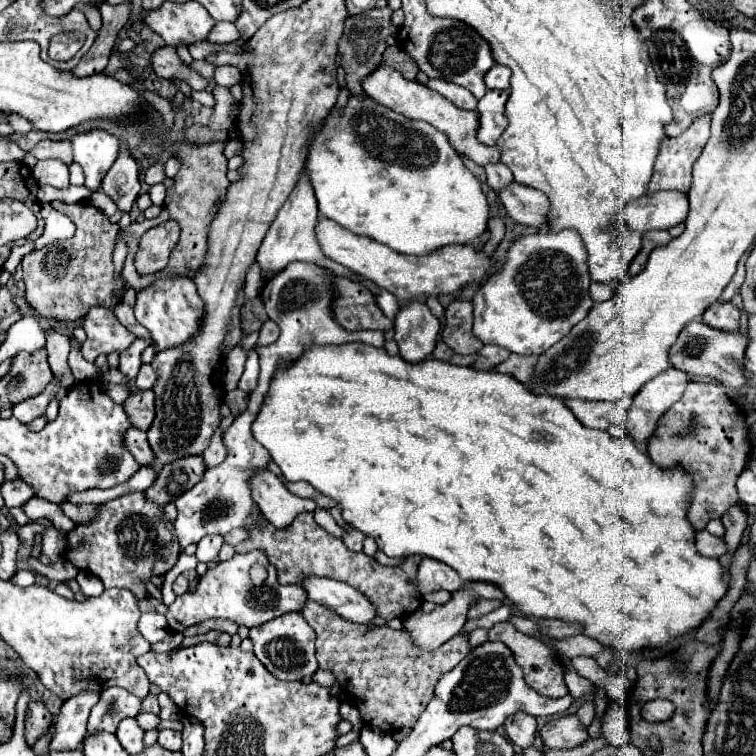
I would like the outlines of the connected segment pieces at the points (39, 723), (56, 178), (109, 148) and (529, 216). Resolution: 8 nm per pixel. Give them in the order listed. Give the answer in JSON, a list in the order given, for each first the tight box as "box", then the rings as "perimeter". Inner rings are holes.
[{"box":[25,703,53,747],"perimeter":[[[29,703],[25,715],[25,741],[29,743],[29,747],[33,747],[33,743],[51,729],[51,723],[53,717],[49,717],[49,711],[45,711],[45,707],[41,707],[39,703]]]},{"box":[33,159,69,189],"perimeter":[[[47,159],[47,161],[39,161],[37,167],[33,169],[33,177],[39,183],[47,183],[53,185],[57,189],[65,189],[69,187],[69,169],[63,161],[59,159]]]},{"box":[71,131,119,191],"perimeter":[[[89,131],[71,139],[75,163],[85,171],[85,187],[99,191],[105,173],[119,155],[119,141],[107,131]]]},{"box":[497,183,549,229],"perimeter":[[[511,183],[497,191],[507,213],[517,221],[537,229],[543,229],[549,215],[549,199],[531,187]]]}]

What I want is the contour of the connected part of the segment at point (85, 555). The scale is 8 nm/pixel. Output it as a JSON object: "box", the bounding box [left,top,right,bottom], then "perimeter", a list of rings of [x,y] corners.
{"box":[65,493,181,601],"perimeter":[[[125,493],[113,501],[97,507],[97,515],[81,525],[75,525],[67,533],[65,559],[81,571],[97,575],[105,589],[127,589],[137,601],[147,597],[147,583],[153,575],[163,577],[175,567],[181,555],[181,547],[173,529],[173,521],[167,521],[163,507],[149,501],[145,493]]]}

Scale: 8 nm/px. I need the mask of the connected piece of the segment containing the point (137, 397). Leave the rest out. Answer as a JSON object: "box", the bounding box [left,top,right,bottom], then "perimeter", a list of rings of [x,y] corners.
{"box":[123,389,155,431],"perimeter":[[[135,389],[127,397],[123,407],[131,419],[131,425],[135,425],[141,431],[147,431],[151,427],[151,423],[155,419],[155,395],[151,391]]]}

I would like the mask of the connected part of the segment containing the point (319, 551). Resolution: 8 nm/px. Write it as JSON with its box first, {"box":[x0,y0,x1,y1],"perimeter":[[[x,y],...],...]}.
{"box":[235,513,421,619],"perimeter":[[[301,513],[285,531],[277,531],[273,525],[265,523],[265,527],[251,531],[251,537],[235,547],[237,553],[247,553],[253,549],[261,549],[269,557],[269,563],[277,567],[281,583],[291,585],[295,583],[295,579],[301,579],[303,575],[319,575],[343,581],[353,589],[357,589],[359,593],[363,593],[375,605],[377,615],[383,619],[393,619],[393,617],[403,619],[421,605],[421,597],[417,595],[417,585],[415,585],[417,565],[421,557],[409,555],[397,567],[381,567],[373,557],[367,557],[363,551],[355,553],[347,549],[341,539],[329,535],[323,527],[315,523],[313,513]]]}

